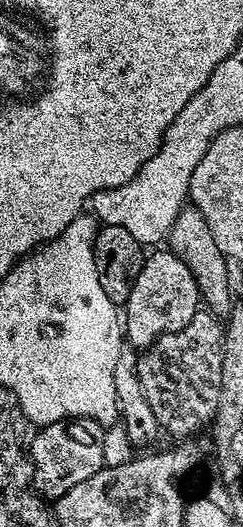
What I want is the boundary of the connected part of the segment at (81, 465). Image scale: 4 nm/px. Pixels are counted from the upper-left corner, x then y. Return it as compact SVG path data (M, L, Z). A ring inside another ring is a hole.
M70 417L66 421L41 426L30 442L30 458L34 461L34 488L43 498L53 499L64 495L64 491L72 491L76 483L92 479L92 475L105 466L105 435L104 426L87 417Z

